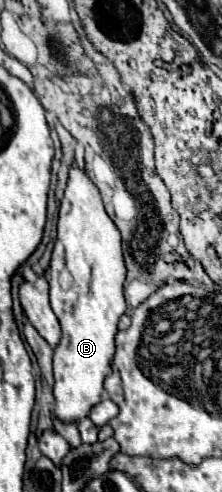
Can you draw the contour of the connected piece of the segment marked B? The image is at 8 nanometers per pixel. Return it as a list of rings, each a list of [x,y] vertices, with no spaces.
[[[76,162],[68,172],[68,184],[60,202],[58,238],[46,278],[50,282],[50,304],[62,326],[62,338],[54,348],[54,418],[78,424],[104,394],[104,378],[116,352],[116,324],[126,312],[122,294],[126,266],[120,232],[104,210],[100,190]]]

